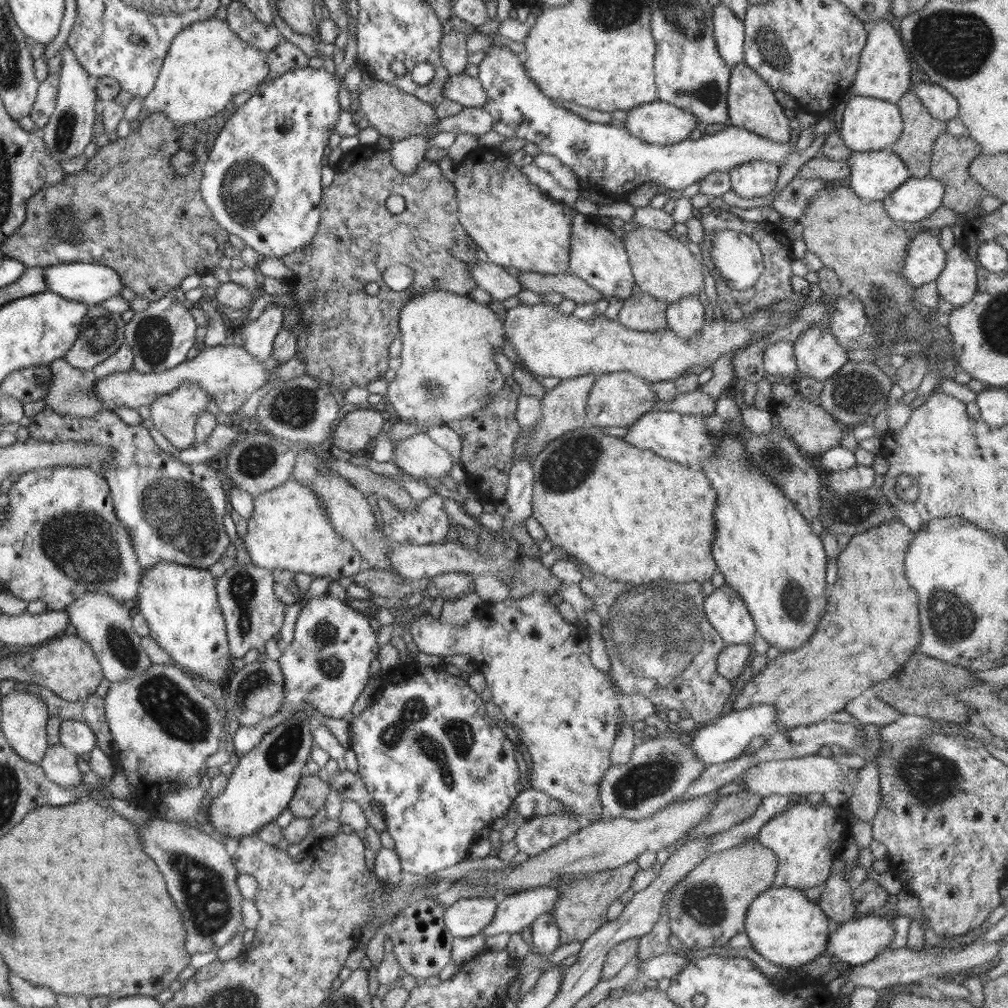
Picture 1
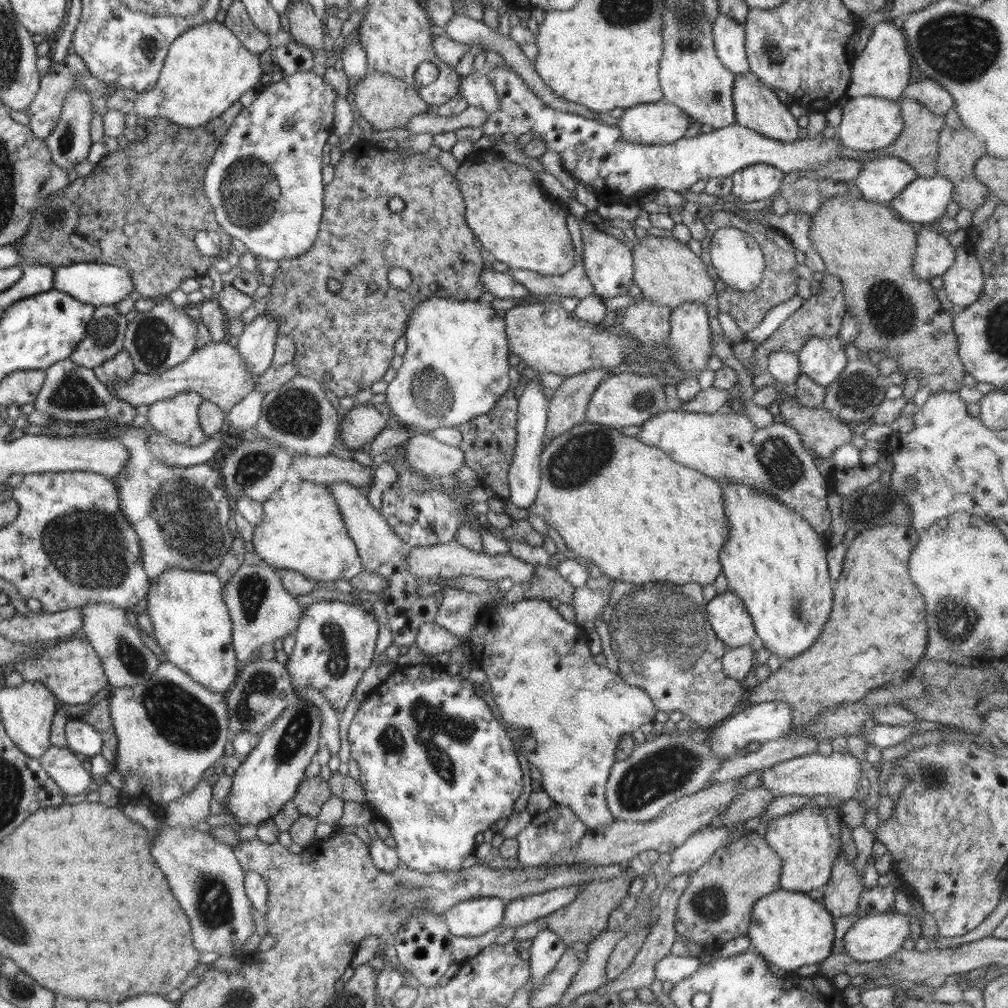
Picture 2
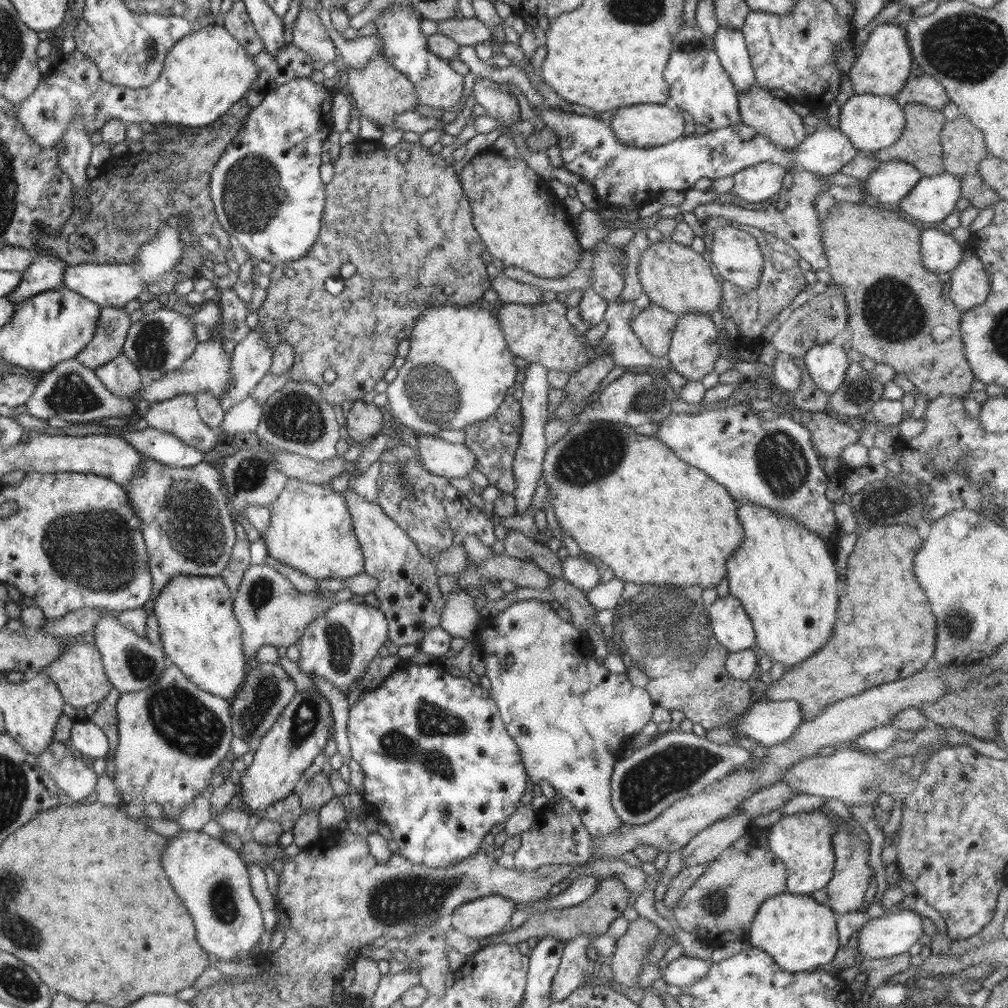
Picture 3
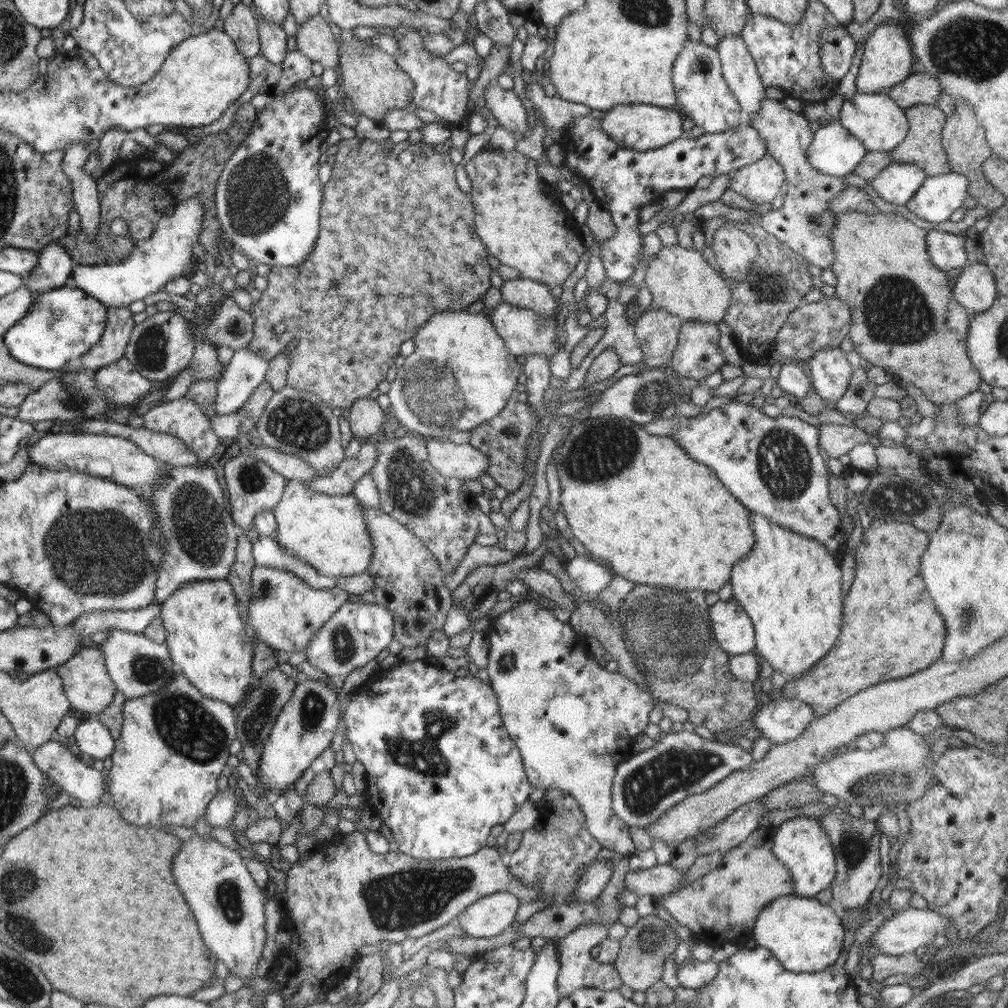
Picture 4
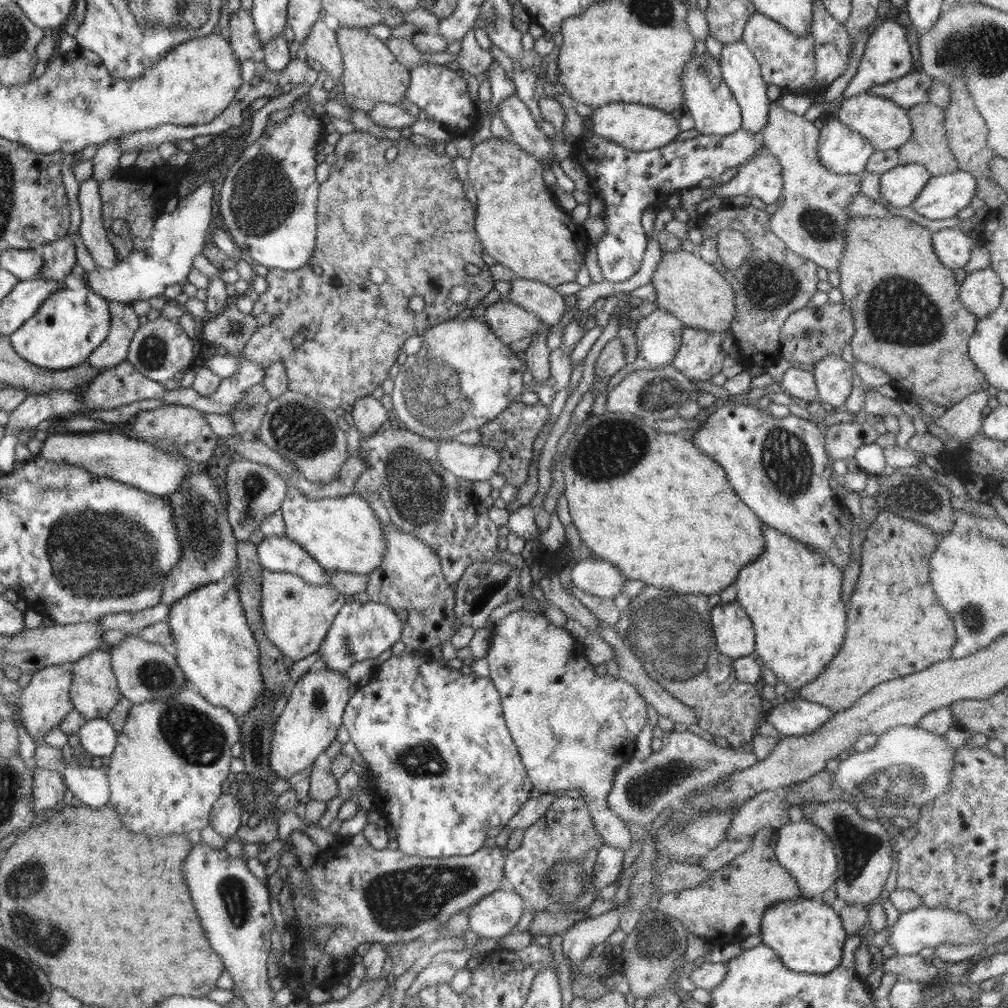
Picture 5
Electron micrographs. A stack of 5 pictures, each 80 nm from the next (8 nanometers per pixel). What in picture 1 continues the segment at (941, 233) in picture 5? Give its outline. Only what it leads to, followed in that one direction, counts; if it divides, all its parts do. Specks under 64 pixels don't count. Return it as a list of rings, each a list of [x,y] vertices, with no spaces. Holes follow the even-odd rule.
[[[922,230],[914,234],[911,238],[910,246],[908,247],[907,253],[905,254],[905,259],[903,260],[903,277],[908,280],[908,283],[912,287],[920,287],[922,284],[927,284],[934,282],[938,278],[940,272],[944,270],[947,251],[944,251],[940,247],[940,236],[934,236],[932,233]]]

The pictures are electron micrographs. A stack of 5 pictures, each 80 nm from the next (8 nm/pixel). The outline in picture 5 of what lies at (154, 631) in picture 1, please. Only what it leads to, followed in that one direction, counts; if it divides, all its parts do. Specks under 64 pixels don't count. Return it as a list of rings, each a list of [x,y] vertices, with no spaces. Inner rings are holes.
[[[218,581],[195,588],[169,607],[168,625],[174,637],[171,650],[188,682],[210,704],[226,707],[239,722],[242,721],[252,707],[266,696],[266,686],[259,667],[259,648],[244,616],[238,590],[230,581]]]

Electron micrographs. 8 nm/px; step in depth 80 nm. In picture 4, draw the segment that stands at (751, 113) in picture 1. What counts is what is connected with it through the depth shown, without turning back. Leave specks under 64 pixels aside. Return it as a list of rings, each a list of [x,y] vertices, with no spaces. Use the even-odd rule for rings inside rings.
[[[764,97],[761,100],[760,110],[751,116],[749,125],[753,126],[759,132],[760,138],[762,138],[764,144],[766,144],[767,153],[778,160],[785,170],[785,180],[788,191],[786,192],[786,198],[782,207],[777,210],[772,209],[769,213],[757,213],[755,216],[752,216],[752,212],[748,210],[733,208],[717,200],[716,202],[703,204],[693,213],[699,220],[710,219],[715,222],[720,221],[721,223],[730,222],[735,224],[736,222],[749,222],[757,219],[757,222],[764,227],[766,232],[773,234],[780,242],[787,244],[794,252],[804,257],[810,264],[819,266],[822,269],[828,268],[829,266],[831,267],[835,256],[833,244],[829,236],[837,217],[836,214],[829,210],[829,202],[835,199],[841,190],[849,187],[844,184],[844,176],[822,174],[808,162],[808,148],[810,148],[810,144],[812,144],[812,140],[814,140],[815,132],[810,129],[810,122],[804,114],[796,113],[788,109],[784,105],[783,100]]]

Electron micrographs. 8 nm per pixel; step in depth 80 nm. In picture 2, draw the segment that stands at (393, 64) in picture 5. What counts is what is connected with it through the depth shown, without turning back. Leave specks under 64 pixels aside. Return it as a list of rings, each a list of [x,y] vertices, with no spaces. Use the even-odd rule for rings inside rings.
[[[368,72],[358,83],[353,82],[351,86],[351,101],[357,115],[366,118],[376,131],[390,130],[394,127],[406,129],[413,116],[428,112],[429,104],[420,98],[418,92],[388,73]]]

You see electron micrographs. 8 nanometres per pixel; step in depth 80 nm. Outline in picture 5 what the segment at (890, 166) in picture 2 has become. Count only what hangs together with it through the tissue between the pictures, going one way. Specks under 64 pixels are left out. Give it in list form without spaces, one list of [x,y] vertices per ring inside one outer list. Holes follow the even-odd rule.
[[[898,164],[880,175],[881,197],[898,208],[911,206],[930,177],[931,172],[921,164]]]

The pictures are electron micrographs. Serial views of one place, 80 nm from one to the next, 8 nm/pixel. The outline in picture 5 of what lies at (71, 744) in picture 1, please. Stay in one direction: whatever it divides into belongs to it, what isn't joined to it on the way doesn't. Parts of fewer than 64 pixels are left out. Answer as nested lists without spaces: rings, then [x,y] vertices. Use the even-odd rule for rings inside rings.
[[[90,719],[80,727],[77,735],[86,752],[106,760],[114,752],[118,732],[107,719]]]

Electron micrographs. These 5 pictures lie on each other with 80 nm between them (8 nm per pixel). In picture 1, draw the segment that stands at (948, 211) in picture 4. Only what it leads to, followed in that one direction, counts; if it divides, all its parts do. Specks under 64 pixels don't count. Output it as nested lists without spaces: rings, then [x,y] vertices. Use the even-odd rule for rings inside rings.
[[[911,176],[881,201],[890,218],[901,223],[918,222],[940,208],[944,193],[944,185],[934,177]]]

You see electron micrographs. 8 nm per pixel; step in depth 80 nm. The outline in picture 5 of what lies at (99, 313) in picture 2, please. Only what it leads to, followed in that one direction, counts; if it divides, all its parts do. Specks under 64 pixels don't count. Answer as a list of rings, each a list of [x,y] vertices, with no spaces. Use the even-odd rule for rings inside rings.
[[[109,302],[109,311],[111,323],[108,336],[85,360],[98,369],[110,368],[127,360],[132,337],[140,326],[139,316],[133,311],[130,303]]]

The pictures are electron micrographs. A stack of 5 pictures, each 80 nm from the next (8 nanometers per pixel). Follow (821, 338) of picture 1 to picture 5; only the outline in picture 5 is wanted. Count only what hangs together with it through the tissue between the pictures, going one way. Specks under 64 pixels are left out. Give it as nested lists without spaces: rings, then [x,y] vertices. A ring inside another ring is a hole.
[[[838,355],[823,356],[809,369],[814,375],[818,399],[829,409],[841,410],[853,389],[853,369]]]

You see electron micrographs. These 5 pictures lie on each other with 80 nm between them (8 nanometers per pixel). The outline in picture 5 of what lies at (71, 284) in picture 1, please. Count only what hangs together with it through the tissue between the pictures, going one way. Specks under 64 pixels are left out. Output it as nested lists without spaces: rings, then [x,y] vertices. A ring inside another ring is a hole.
[[[207,180],[197,186],[192,193],[178,200],[176,209],[172,213],[162,212],[156,219],[148,238],[134,236],[126,220],[116,218],[112,220],[111,229],[119,236],[132,241],[134,249],[127,257],[118,261],[114,268],[107,269],[96,266],[94,271],[85,271],[90,289],[97,296],[108,302],[146,301],[154,297],[162,297],[166,287],[184,283],[190,270],[200,263],[200,254],[206,249],[210,238],[212,224],[212,201],[214,196],[213,182]]]

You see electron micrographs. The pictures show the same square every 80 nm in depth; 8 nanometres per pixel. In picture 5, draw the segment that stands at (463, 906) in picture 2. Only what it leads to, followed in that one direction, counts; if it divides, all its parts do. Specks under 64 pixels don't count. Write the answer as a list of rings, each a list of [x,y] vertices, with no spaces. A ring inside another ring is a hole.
[[[495,890],[470,907],[469,929],[479,937],[500,939],[510,934],[525,910],[518,893]]]

